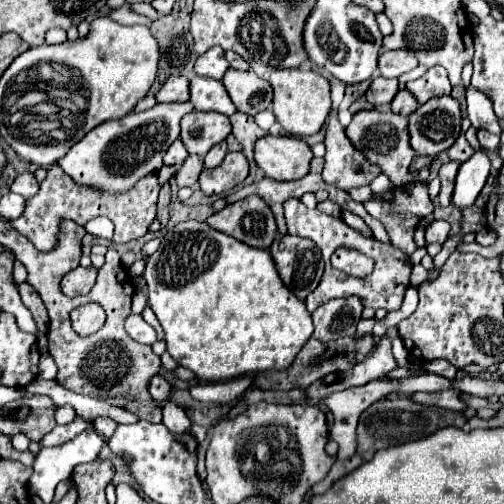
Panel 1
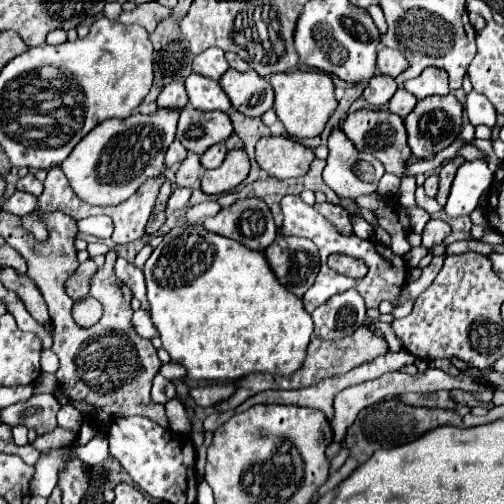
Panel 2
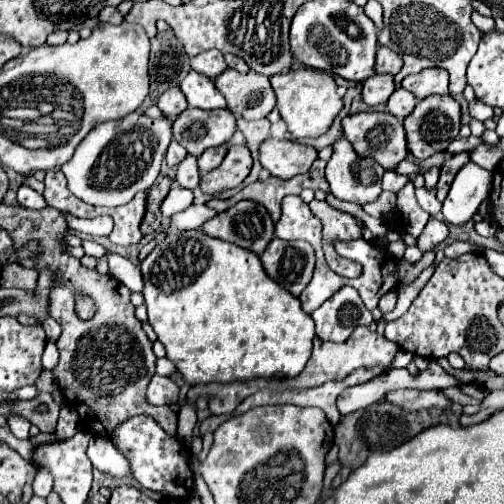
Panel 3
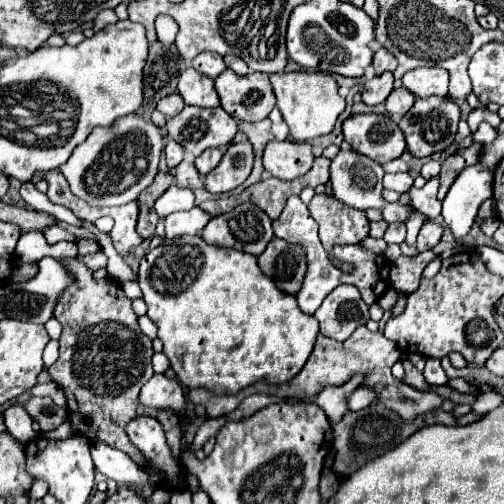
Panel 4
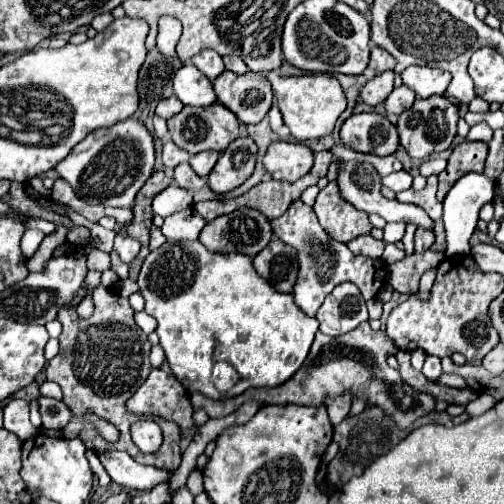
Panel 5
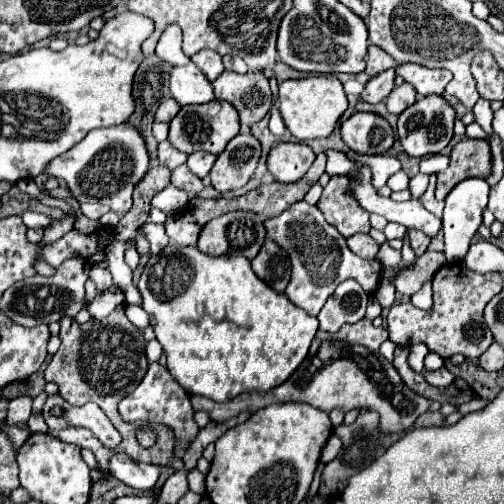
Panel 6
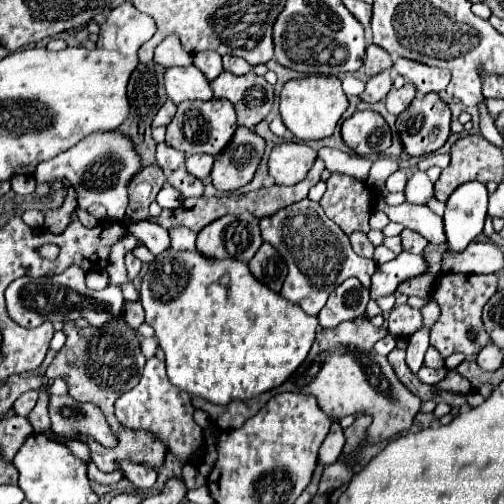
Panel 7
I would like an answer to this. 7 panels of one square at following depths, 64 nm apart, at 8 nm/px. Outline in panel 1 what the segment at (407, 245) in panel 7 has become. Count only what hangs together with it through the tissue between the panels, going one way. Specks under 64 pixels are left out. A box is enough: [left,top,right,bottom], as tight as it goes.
[426,220,450,244]

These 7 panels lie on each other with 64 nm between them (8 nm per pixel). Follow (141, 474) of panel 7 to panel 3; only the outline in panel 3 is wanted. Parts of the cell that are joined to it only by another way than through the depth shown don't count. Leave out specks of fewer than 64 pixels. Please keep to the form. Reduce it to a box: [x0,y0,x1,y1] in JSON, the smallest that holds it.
[86,436,130,478]

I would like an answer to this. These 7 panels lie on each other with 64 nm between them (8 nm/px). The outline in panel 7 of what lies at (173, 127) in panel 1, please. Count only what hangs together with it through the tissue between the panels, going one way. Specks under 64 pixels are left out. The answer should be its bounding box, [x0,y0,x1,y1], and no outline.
[34,130,142,220]

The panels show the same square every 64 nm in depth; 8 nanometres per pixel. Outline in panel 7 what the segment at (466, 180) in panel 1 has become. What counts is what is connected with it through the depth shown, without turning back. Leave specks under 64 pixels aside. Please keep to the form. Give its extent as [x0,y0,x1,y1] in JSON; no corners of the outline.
[444,182,488,252]

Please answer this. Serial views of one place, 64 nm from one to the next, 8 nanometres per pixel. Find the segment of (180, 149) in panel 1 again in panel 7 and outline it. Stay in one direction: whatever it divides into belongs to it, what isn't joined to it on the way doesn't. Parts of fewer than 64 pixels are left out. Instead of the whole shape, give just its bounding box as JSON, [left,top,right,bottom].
[156,144,186,174]

